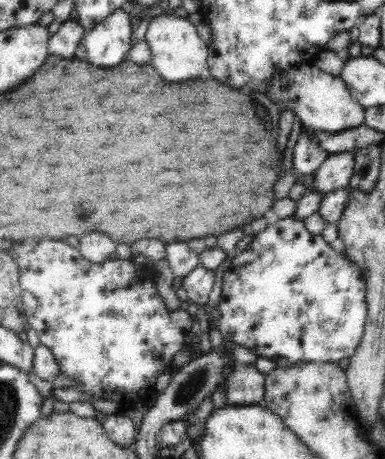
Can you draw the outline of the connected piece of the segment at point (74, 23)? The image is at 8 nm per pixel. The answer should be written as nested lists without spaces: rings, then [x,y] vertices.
[[[73,16],[67,22],[64,22],[48,41],[49,55],[57,55],[62,59],[75,58],[76,50],[79,44],[82,44],[86,29],[80,25],[80,20]]]

